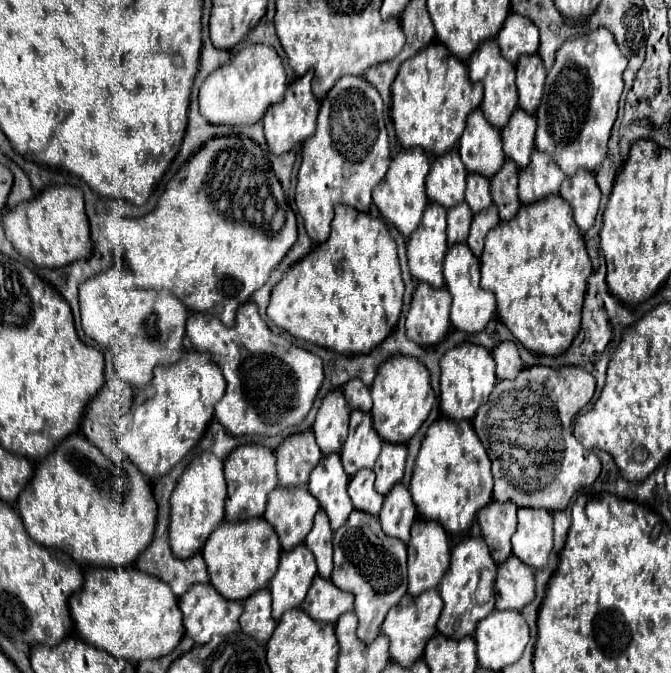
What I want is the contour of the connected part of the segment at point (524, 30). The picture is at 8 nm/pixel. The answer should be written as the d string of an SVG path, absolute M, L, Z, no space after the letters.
M511 12L497 34L501 54L515 64L523 54L535 54L539 48L539 30L527 16Z

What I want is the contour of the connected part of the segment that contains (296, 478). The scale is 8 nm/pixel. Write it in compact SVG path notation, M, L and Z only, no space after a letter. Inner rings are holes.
M311 430L285 438L283 444L275 450L275 456L281 488L307 484L311 470L315 468L315 464L319 464L319 458L323 458Z

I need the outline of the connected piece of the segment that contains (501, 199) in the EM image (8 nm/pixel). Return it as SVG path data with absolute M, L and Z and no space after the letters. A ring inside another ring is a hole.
M505 160L503 168L491 178L491 194L499 208L501 220L511 220L519 208L521 202L517 198L517 166L513 160Z

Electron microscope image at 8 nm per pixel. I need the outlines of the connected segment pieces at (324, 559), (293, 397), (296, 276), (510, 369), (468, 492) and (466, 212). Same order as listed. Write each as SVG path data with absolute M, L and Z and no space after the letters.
M319 510L317 516L315 516L315 522L313 522L313 528L307 534L307 538L305 538L305 544L315 554L321 578L329 578L331 570L333 570L333 546L331 546L331 538L333 538L333 530L329 526L327 514L323 510Z
M255 302L239 308L231 328L211 314L191 314L187 320L187 338L197 352L211 354L227 380L227 392L215 404L215 418L231 436L277 436L301 424L309 414L323 382L321 358L273 334L259 316Z
M339 204L329 240L293 264L273 288L267 316L295 338L339 354L367 354L397 326L403 290L397 250L387 226L367 212Z
M501 342L495 350L493 350L493 358L497 362L497 378L505 380L505 378L515 378L521 370L523 370L523 362L519 358L517 346L515 342Z
M439 418L429 426L429 430L421 442L419 456L415 460L415 470L413 470L409 490L411 490L415 506L423 520L439 522L445 528L445 532L449 532L449 534L465 532L471 528L473 520L477 518L477 512L493 500L493 476L491 476L491 460L481 444L481 440L477 438L473 426L467 420L455 422L455 420Z
M465 202L455 206L455 208L449 208L449 212L447 212L447 240L449 240L449 246L467 242L471 220L473 220L473 212Z

